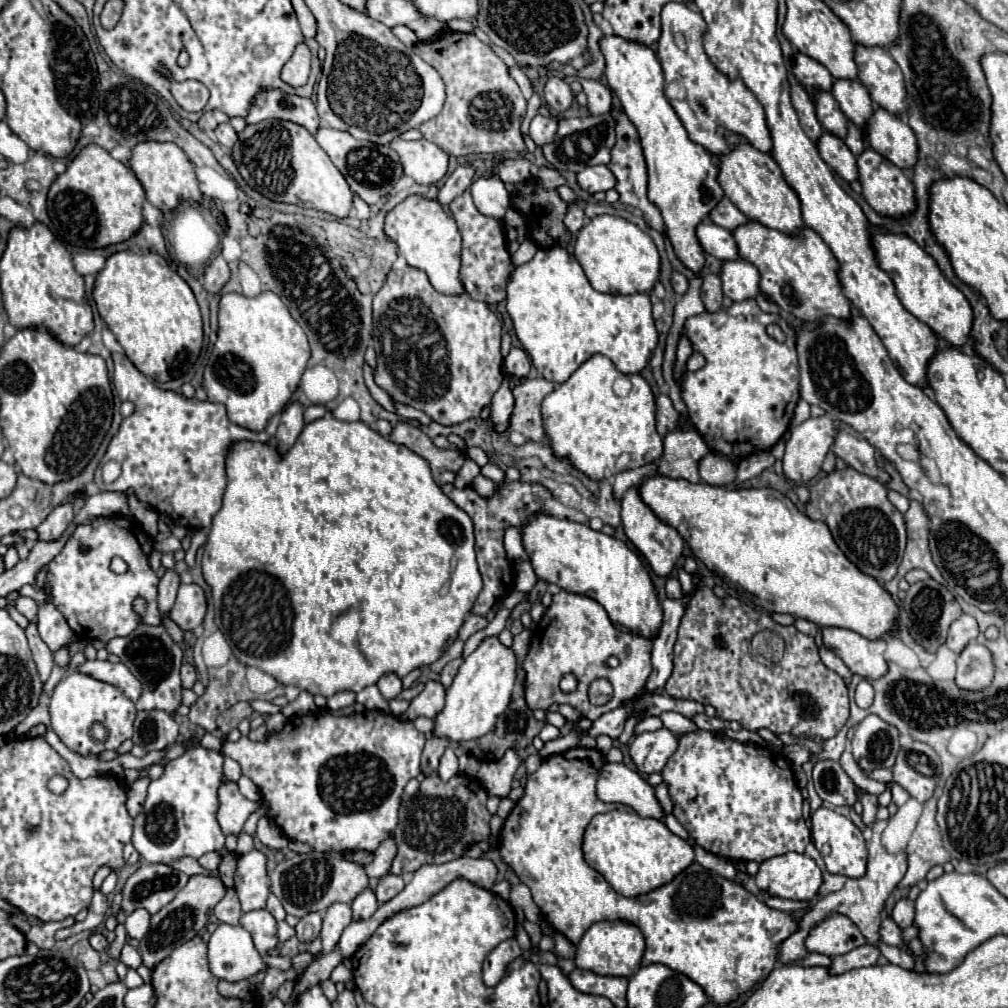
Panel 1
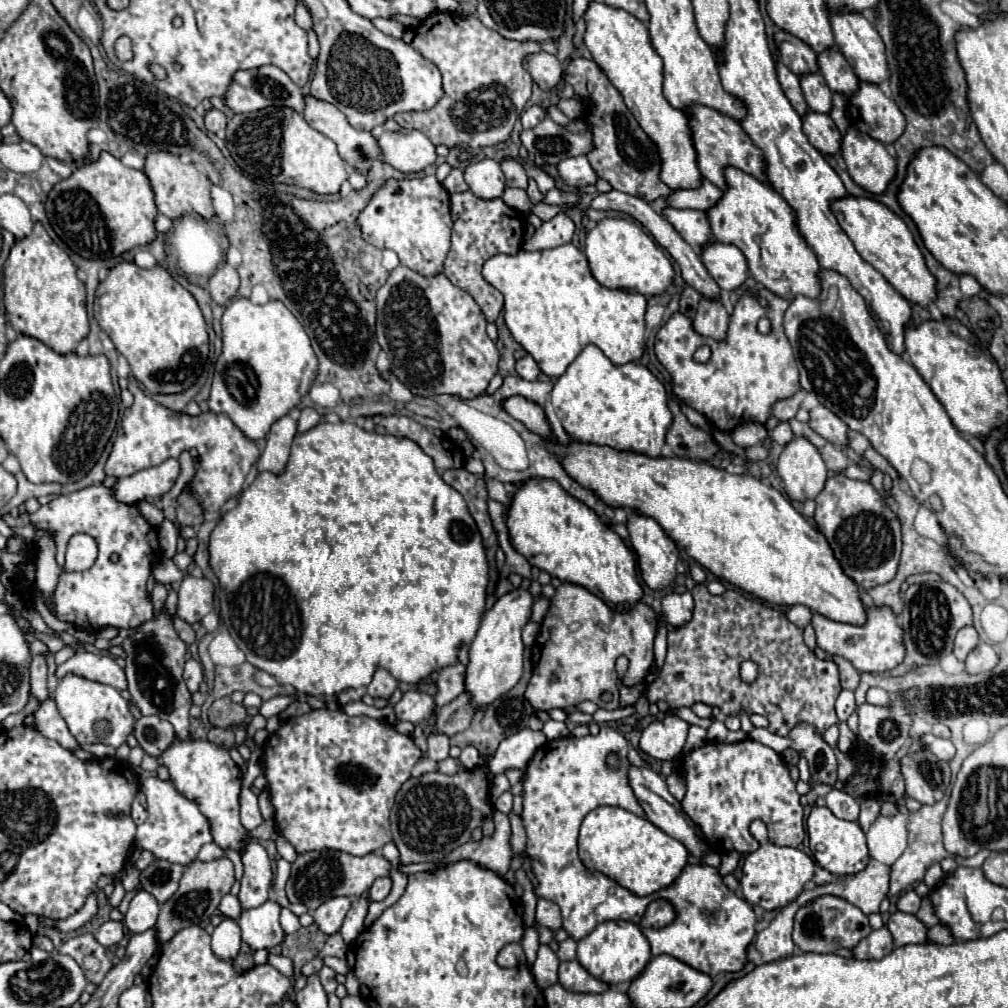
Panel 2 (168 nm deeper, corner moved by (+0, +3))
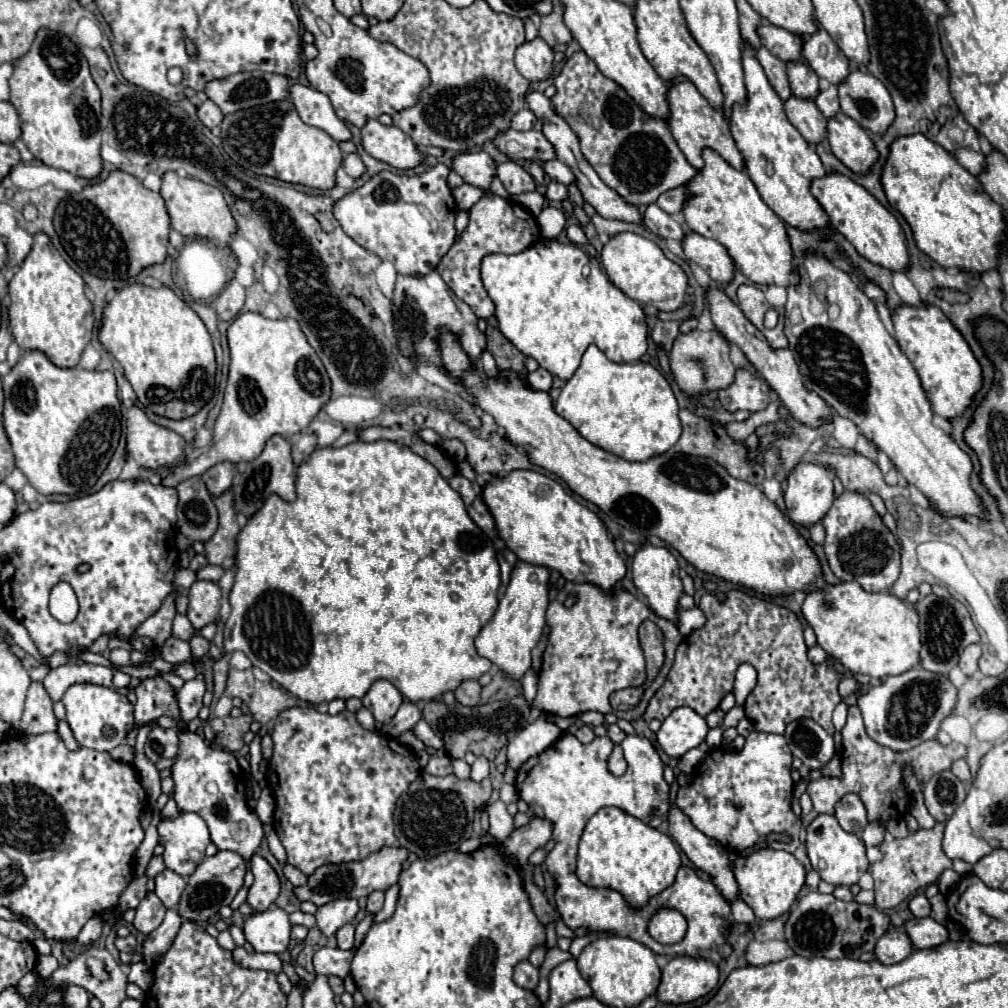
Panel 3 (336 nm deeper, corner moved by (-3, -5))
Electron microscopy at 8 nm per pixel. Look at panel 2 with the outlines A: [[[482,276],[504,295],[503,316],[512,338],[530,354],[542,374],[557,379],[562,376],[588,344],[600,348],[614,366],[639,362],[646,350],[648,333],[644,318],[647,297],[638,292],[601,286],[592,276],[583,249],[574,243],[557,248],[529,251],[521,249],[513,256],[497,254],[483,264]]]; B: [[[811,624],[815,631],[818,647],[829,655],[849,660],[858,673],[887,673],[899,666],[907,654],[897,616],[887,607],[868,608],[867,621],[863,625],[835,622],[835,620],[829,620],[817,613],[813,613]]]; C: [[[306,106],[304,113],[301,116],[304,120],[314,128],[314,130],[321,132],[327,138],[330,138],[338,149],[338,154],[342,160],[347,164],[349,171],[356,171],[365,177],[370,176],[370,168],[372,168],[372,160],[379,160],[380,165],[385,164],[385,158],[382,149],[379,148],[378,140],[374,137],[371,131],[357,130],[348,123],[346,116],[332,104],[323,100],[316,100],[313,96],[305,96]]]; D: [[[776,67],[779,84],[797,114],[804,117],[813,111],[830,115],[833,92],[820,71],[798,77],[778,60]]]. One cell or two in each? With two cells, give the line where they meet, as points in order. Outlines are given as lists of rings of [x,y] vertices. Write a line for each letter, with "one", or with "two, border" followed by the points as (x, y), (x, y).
A: one
B: one
C: one
D: two, border (801, 77), (799, 86), (810, 111)

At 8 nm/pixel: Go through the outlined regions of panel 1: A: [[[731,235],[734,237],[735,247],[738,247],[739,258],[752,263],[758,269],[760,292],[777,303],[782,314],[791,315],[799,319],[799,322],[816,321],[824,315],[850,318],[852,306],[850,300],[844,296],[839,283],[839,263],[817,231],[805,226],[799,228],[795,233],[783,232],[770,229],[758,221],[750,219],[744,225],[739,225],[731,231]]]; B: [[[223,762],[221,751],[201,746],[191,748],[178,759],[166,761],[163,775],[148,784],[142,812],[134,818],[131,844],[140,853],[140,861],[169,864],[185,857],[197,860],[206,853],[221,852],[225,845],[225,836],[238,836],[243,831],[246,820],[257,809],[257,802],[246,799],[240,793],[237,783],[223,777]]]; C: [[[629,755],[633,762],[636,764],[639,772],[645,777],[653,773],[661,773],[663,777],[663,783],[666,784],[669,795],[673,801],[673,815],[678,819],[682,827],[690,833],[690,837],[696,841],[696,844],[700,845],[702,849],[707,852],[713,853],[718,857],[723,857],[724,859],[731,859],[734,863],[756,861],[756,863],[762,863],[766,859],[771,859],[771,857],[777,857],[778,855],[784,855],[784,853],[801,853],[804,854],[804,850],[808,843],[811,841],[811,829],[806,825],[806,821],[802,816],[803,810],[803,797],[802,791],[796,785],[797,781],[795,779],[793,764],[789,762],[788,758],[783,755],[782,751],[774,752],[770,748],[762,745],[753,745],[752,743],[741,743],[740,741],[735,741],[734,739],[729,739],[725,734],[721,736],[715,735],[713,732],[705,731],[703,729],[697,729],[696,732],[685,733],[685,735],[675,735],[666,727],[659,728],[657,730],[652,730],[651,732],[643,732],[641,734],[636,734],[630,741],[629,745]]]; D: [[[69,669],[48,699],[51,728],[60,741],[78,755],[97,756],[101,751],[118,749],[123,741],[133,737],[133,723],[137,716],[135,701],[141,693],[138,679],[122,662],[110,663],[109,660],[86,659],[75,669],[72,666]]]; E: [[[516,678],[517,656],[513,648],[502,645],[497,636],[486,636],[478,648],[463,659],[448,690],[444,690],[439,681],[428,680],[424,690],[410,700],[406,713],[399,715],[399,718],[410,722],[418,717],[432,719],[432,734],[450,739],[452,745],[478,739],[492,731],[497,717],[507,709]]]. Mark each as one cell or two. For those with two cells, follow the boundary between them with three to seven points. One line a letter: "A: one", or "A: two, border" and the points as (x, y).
A: one
B: two, border (223, 777), (217, 789), (217, 811), (215, 818), (219, 829), (225, 835)
C: two, border (679, 735), (677, 747), (667, 759), (661, 772)
D: two, border (70, 671), (83, 672), (93, 678), (113, 684), (134, 702)
E: two, border (445, 690), (443, 705), (433, 720)

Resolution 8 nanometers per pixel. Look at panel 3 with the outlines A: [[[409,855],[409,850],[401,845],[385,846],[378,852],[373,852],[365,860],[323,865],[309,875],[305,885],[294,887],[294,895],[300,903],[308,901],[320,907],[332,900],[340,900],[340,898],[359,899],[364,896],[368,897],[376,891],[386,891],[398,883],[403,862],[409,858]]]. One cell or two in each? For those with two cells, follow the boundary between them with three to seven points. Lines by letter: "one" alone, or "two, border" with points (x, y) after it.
A: one

